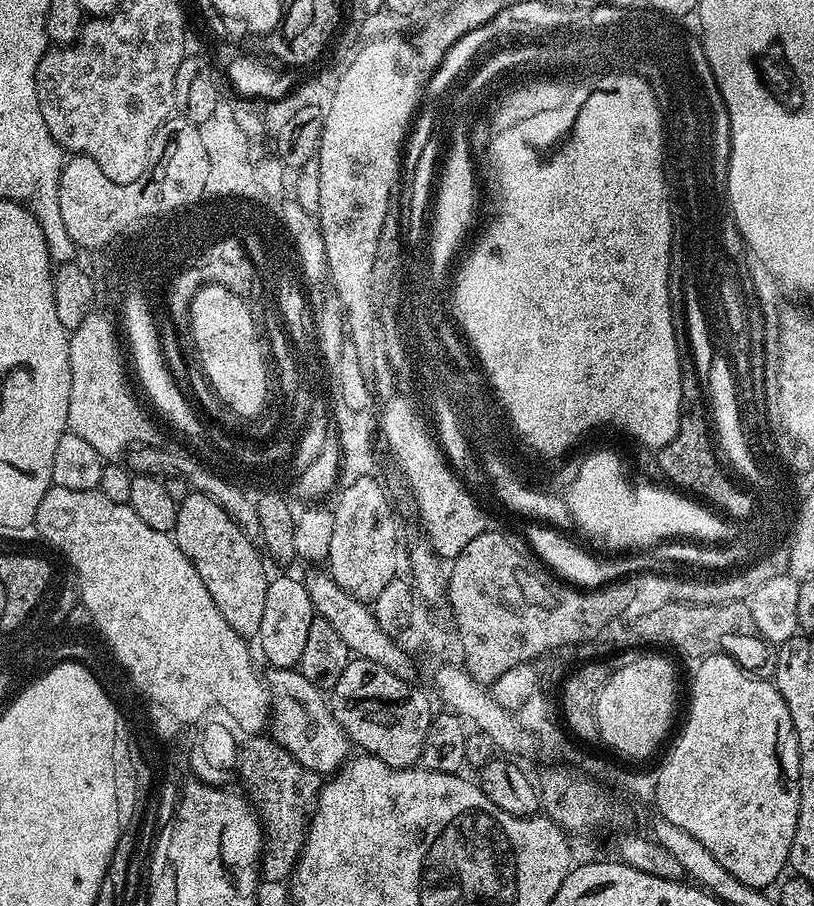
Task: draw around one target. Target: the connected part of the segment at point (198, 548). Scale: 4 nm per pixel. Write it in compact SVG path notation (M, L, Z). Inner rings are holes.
M189 491L180 504L174 539L186 558L190 558L194 570L198 570L198 578L206 582L206 590L210 590L214 604L222 610L222 616L230 622L232 629L245 638L258 637L270 576L264 573L261 553L254 540L218 501L194 491Z

